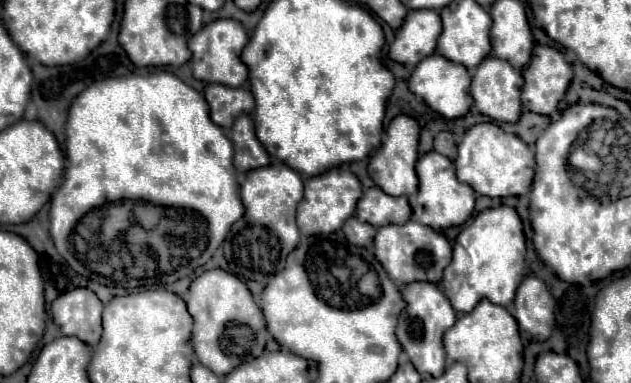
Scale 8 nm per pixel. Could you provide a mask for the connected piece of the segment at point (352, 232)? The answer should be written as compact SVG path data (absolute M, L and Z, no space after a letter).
M351 217L349 221L345 221L343 225L343 233L347 237L347 241L353 241L353 245L357 247L373 247L373 239L375 239L375 227L369 223L359 221L357 217Z

